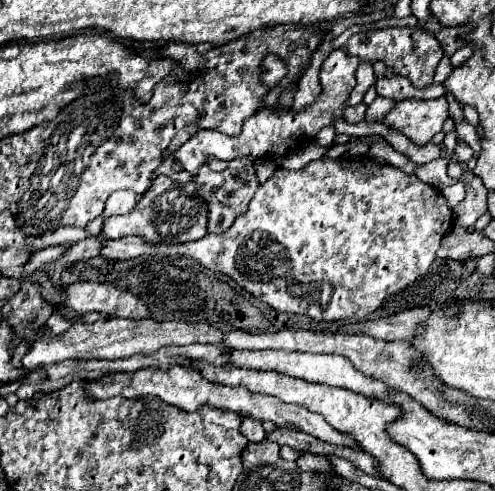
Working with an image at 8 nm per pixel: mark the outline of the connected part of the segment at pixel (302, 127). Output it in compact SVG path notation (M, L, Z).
M344 48L332 50L332 54L324 60L322 70L320 70L322 94L312 106L308 106L300 112L286 112L286 114L276 114L268 108L258 110L254 116L244 120L244 128L242 128L240 136L224 136L222 132L198 130L186 144L182 144L176 150L174 160L182 162L182 168L188 170L192 176L196 176L196 172L204 164L206 156L214 156L220 160L234 160L234 158L242 158L242 156L252 156L256 160L256 158L266 156L266 154L276 156L276 154L288 152L290 140L296 140L296 142L314 140L314 136L320 132L320 128L332 124L332 118L342 118L344 102L350 96L352 88L356 86L354 72L358 68L358 62L360 60L356 60L356 56L348 56L348 52L344 52Z

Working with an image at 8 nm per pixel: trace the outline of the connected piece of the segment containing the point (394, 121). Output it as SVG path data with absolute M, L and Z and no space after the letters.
M446 96L436 100L404 100L398 102L392 114L386 116L384 124L406 134L414 144L424 146L434 134L442 130L444 120L448 118Z

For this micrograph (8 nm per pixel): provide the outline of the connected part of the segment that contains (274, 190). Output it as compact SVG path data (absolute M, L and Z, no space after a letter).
M364 156L364 158L356 158L356 160L346 160L346 158L322 158L316 162L310 162L308 166L300 168L300 170L276 170L264 184L260 184L258 192L254 194L250 208L244 216L236 218L236 222L228 228L228 232L224 234L206 234L204 238L196 240L196 242L186 242L186 244L174 244L174 246L152 246L142 242L142 238L138 236L128 236L128 238L118 238L118 240L102 240L100 244L100 256L110 258L110 260L126 260L126 258L136 258L136 256L190 256L194 260L198 260L200 264L204 264L204 268L228 274L230 278L234 278L246 292L250 292L252 296L256 296L258 300L266 302L268 306L272 306L278 312L296 312L296 314L306 314L314 320L364 320L368 314L372 314L386 296L400 292L402 288L410 286L418 276L426 274L426 270L430 268L430 264L436 258L436 250L440 246L440 240L444 238L444 234L452 228L452 212L446 204L446 198L430 184L420 182L416 176L406 174L394 166L384 166L378 164L376 160Z

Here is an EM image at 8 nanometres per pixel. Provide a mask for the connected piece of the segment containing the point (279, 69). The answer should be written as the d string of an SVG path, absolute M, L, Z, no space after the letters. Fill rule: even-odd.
M266 56L264 62L262 62L262 80L264 84L268 86L276 86L280 78L284 78L286 74L286 68L284 68L284 62L278 58L278 56Z

